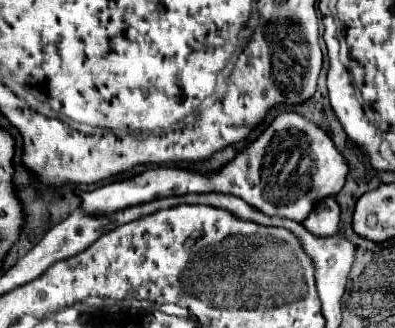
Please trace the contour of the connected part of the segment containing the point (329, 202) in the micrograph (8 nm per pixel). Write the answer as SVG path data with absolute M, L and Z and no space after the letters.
M333 196L323 198L311 214L305 218L305 228L317 236L331 236L339 230L339 214L341 208Z

